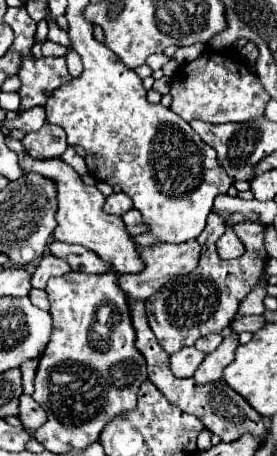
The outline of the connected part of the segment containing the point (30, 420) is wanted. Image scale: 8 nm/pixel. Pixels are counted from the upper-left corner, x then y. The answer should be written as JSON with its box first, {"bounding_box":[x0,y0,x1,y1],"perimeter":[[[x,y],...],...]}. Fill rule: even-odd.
{"bounding_box":[19,395,47,431],"perimeter":[[[21,395],[19,399],[21,399],[21,403],[19,403],[19,411],[21,411],[21,413],[19,413],[19,419],[21,419],[21,423],[23,423],[25,427],[29,427],[31,431],[39,429],[39,425],[45,423],[47,413],[41,409],[39,403],[33,401],[31,395]]]}

